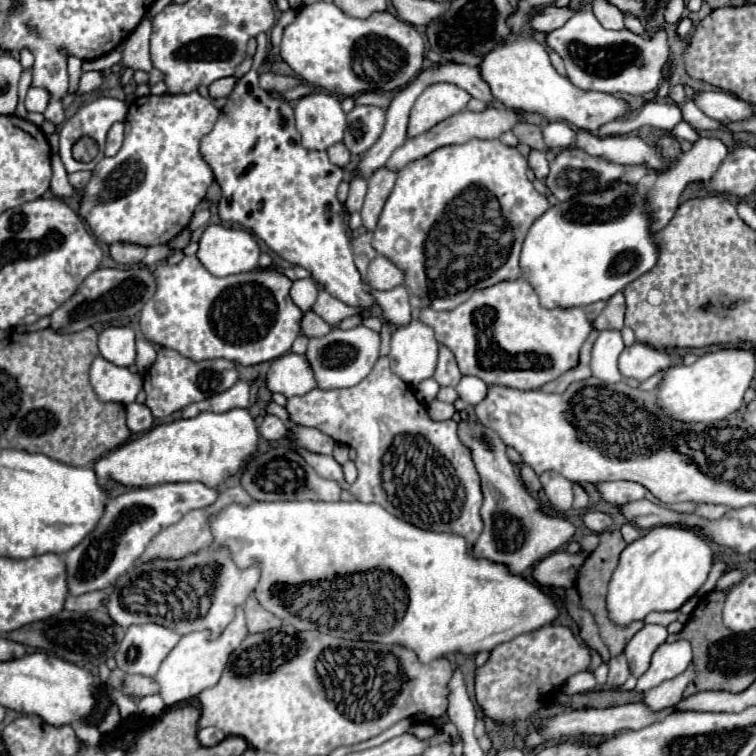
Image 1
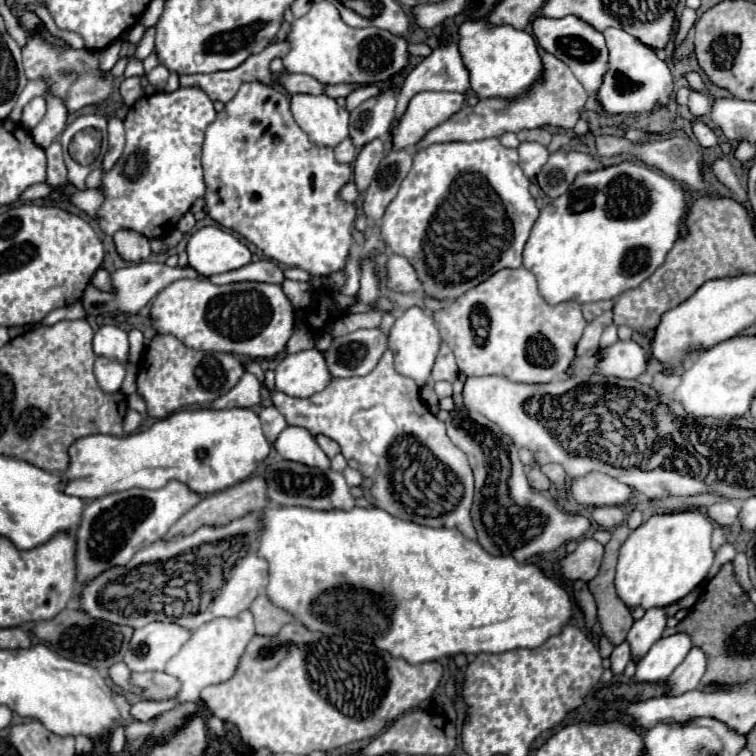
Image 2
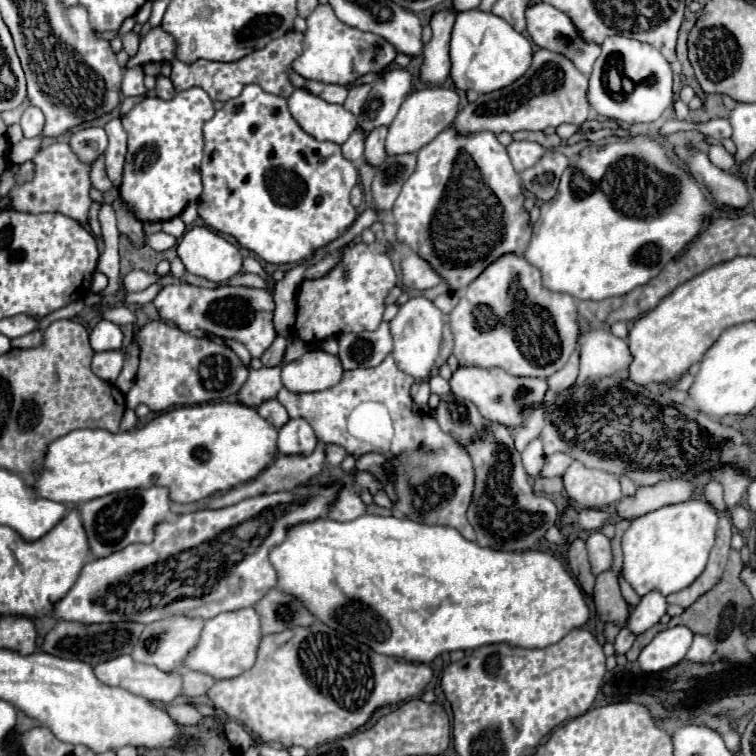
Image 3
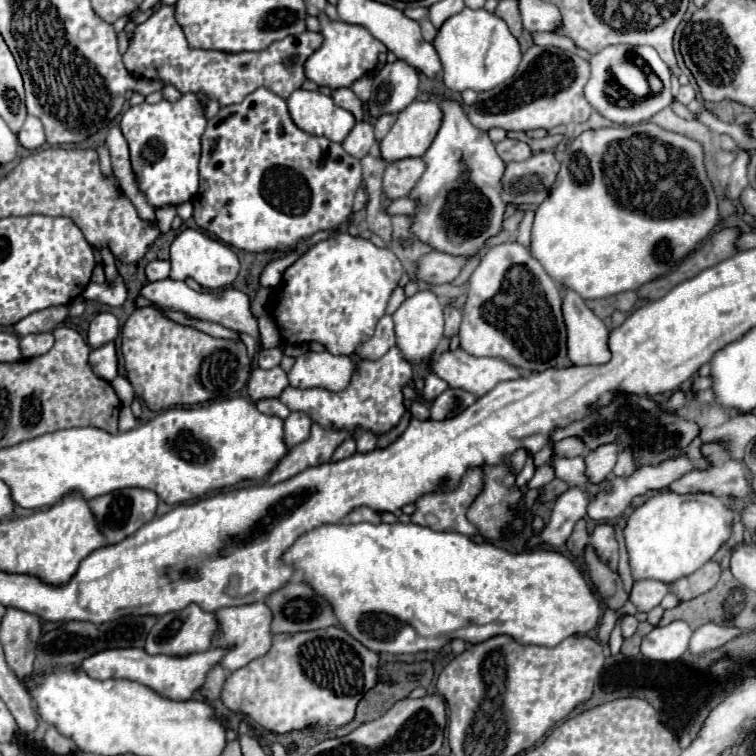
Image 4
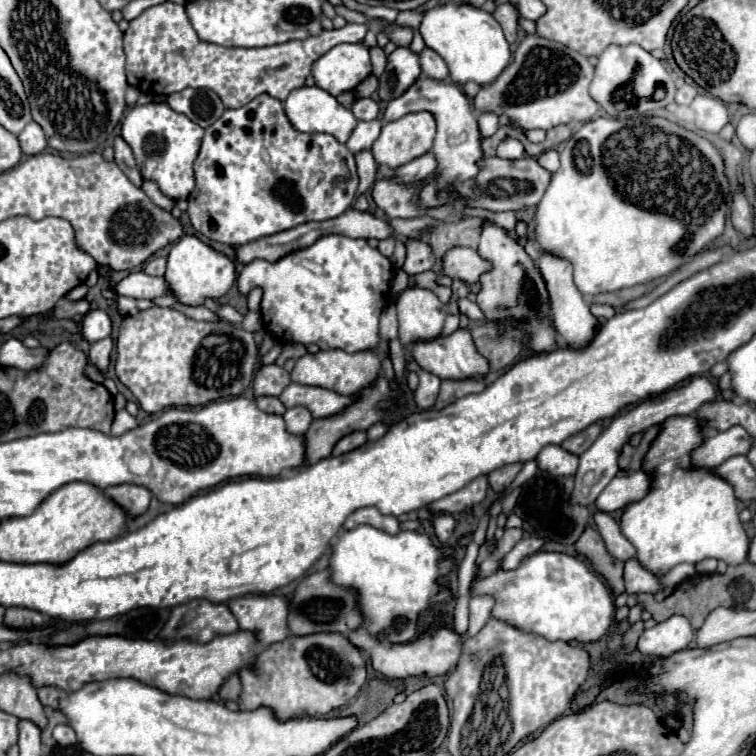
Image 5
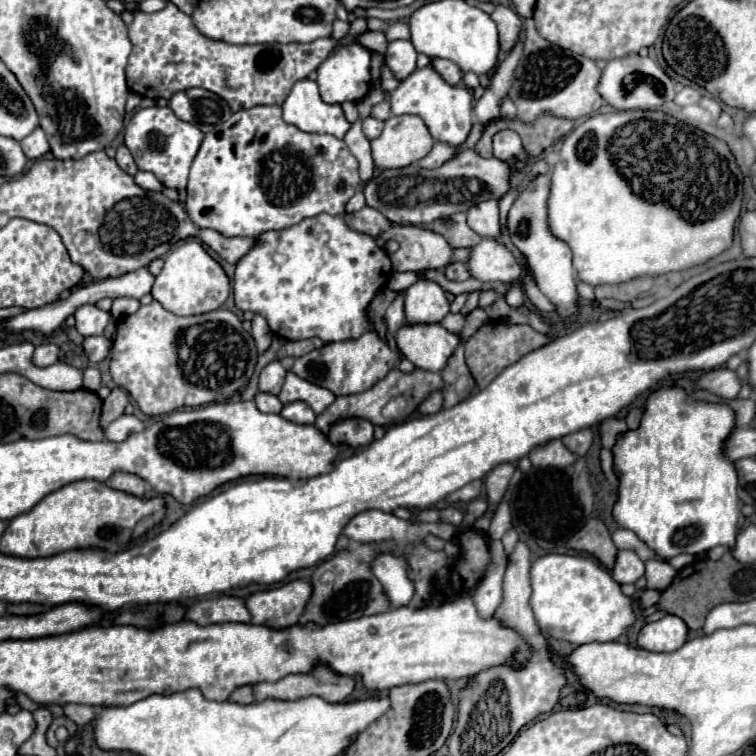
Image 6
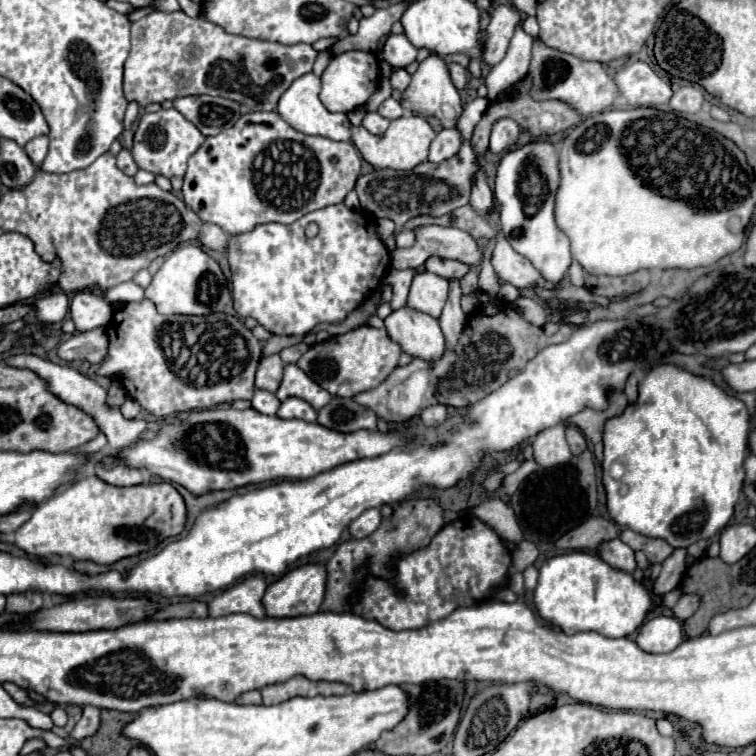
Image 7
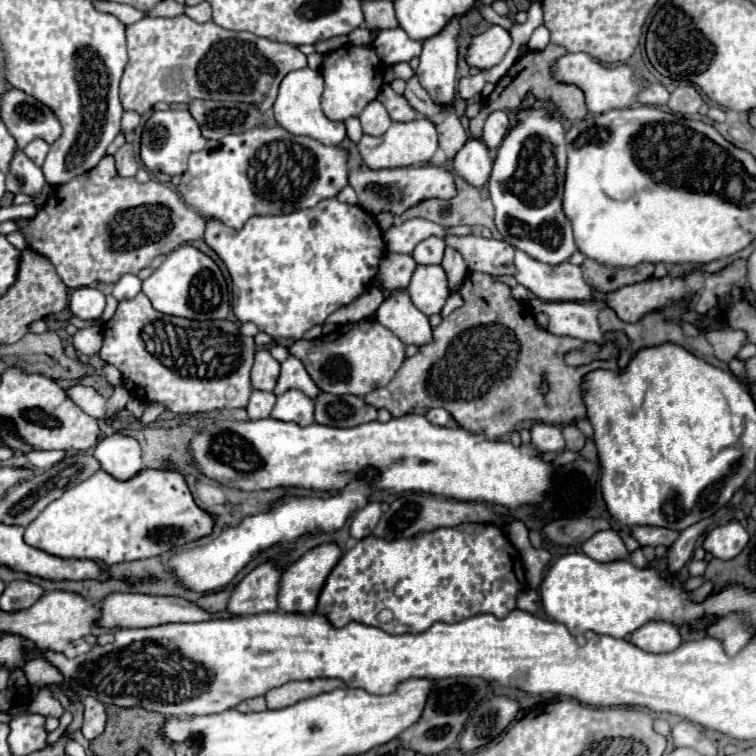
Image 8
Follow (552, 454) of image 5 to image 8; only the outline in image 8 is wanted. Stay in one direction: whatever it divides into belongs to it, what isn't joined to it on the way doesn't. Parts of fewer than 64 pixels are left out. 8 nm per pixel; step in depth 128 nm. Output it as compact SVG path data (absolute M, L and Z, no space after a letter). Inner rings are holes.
M536 422L530 434L532 434L532 446L536 446L542 452L562 452L566 448L560 426Z

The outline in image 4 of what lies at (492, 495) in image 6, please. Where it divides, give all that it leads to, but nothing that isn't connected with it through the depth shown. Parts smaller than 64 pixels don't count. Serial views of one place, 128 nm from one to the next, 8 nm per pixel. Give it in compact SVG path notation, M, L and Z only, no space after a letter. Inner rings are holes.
M516 450L512 456L510 456L510 468L514 474L518 474L522 468L524 468L524 462L526 462L528 454L524 450Z

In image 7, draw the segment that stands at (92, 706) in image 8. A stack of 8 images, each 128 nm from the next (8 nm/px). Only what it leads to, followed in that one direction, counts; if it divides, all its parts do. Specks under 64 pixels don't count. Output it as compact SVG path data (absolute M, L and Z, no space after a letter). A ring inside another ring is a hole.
M84 706L80 722L72 730L72 738L80 742L88 736L94 736L98 732L98 728L100 728L100 710L92 708L92 706Z

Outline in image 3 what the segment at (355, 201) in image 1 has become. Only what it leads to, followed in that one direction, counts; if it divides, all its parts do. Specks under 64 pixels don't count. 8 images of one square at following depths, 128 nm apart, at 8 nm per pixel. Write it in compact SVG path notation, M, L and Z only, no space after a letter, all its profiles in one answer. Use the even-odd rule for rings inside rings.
M374 128L372 132L368 132L366 136L366 150L364 150L364 158L372 164L372 166L380 166L384 160L384 140L386 140L386 132L388 128Z

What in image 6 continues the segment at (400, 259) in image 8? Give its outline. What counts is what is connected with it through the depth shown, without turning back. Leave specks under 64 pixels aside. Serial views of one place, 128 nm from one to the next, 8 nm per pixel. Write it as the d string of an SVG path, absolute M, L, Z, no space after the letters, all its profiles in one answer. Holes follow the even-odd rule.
M400 292L398 296L396 296L396 300L388 306L388 310L386 310L386 326L388 326L388 332L390 334L394 334L402 324L404 324L404 292Z

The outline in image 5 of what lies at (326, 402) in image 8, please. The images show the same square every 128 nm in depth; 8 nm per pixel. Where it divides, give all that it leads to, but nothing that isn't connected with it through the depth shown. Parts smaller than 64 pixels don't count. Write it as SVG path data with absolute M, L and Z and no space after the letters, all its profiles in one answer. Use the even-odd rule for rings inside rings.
M356 430L356 432L352 432L352 434L348 434L348 436L344 436L344 438L340 438L336 442L336 446L332 450L332 456L340 456L344 452L350 452L350 450L362 446L366 440L368 440L366 438L366 430Z

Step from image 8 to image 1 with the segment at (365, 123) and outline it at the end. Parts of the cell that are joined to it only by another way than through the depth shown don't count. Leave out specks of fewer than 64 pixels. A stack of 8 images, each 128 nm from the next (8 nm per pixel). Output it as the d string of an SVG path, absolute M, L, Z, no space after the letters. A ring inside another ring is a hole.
M342 142L340 144L334 144L332 148L328 148L328 156L330 156L330 160L336 166L342 166L342 168L350 162L350 152L348 152L348 148L344 148Z

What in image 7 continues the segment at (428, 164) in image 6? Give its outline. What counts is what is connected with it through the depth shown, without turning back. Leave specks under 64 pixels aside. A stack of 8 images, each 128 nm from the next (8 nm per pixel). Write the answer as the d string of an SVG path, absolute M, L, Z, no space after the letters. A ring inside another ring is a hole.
M444 128L444 130L440 130L436 134L436 138L434 138L432 146L430 146L428 160L430 162L448 160L448 158L452 158L460 150L460 144L462 144L460 130L458 128Z

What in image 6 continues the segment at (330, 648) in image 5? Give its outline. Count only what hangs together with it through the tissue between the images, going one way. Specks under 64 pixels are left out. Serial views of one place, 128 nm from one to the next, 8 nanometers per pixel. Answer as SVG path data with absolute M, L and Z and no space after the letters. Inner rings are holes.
M316 666L310 674L288 674L278 682L260 682L254 686L258 702L266 698L298 700L304 696L320 696L328 702L342 702L354 690L354 678L334 674L326 666Z

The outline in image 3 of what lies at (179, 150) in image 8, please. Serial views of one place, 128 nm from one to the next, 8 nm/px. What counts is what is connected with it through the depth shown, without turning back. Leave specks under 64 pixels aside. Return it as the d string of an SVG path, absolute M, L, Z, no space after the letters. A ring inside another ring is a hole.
M202 88L178 92L172 100L144 98L128 114L122 116L122 126L128 134L128 154L124 164L124 180L120 184L122 200L132 208L142 222L164 222L178 216L188 202L196 202L202 192L200 160L202 160L202 126L214 116L214 106Z

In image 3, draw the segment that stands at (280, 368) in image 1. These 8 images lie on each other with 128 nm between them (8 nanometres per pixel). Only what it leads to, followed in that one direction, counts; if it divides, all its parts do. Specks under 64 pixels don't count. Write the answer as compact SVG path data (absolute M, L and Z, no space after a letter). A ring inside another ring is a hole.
M310 350L294 362L282 366L282 382L290 392L320 392L342 380L340 358L324 350Z

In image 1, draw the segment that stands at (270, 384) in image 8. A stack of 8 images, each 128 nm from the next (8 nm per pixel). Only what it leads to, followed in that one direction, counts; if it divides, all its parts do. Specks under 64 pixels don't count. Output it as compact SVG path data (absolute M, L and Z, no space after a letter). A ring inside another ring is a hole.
M238 380L230 390L222 394L186 406L182 410L182 418L194 418L202 412L228 412L232 408L248 408L248 406L250 406L250 384Z

